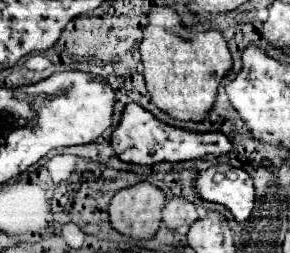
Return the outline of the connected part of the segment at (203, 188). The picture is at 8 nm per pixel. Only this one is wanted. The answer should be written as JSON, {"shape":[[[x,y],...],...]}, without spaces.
{"shape":[[[215,164],[199,172],[195,192],[205,202],[225,206],[237,222],[249,218],[255,202],[251,176],[241,168],[231,168],[229,164]]]}

